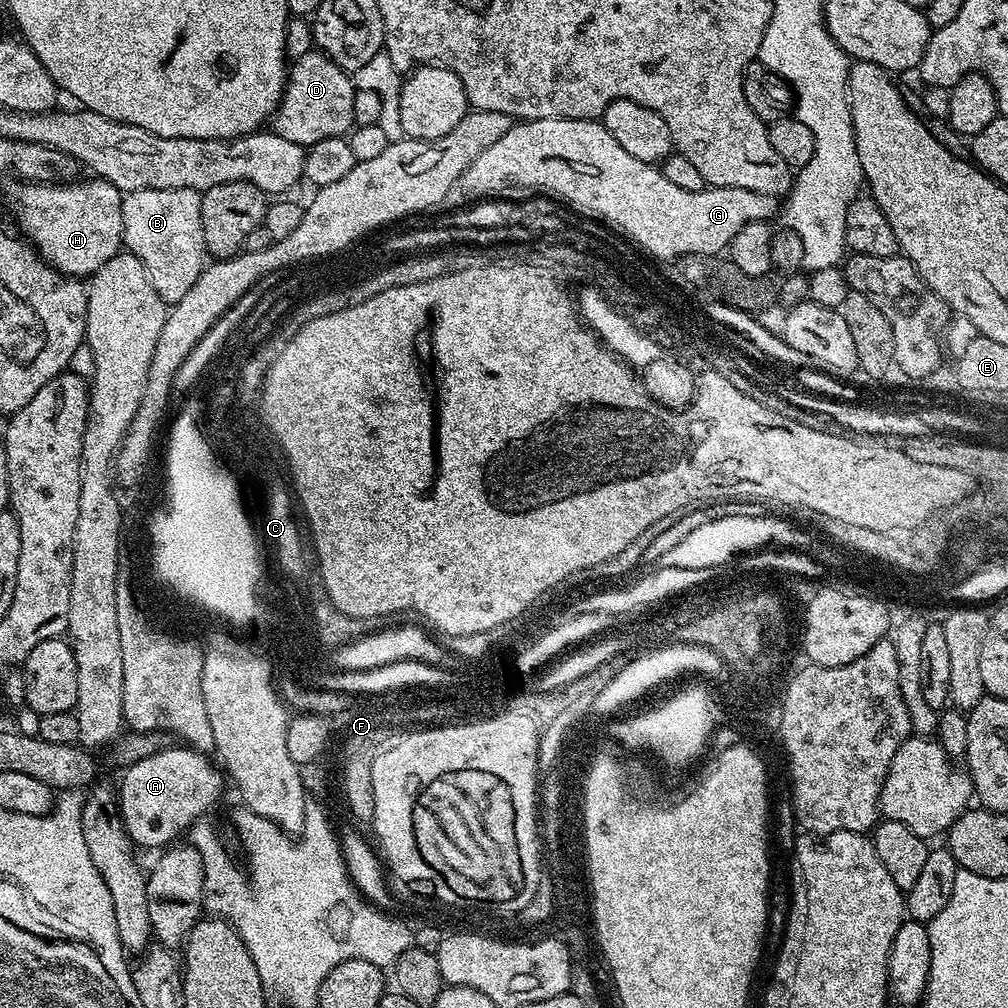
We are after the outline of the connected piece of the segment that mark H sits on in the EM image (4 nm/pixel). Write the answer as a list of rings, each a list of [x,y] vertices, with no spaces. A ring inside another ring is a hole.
[[[77,178],[71,182],[12,182],[8,188],[8,208],[21,228],[23,239],[35,248],[40,259],[63,276],[88,278],[121,251],[124,238],[122,206],[124,196],[109,180]]]

